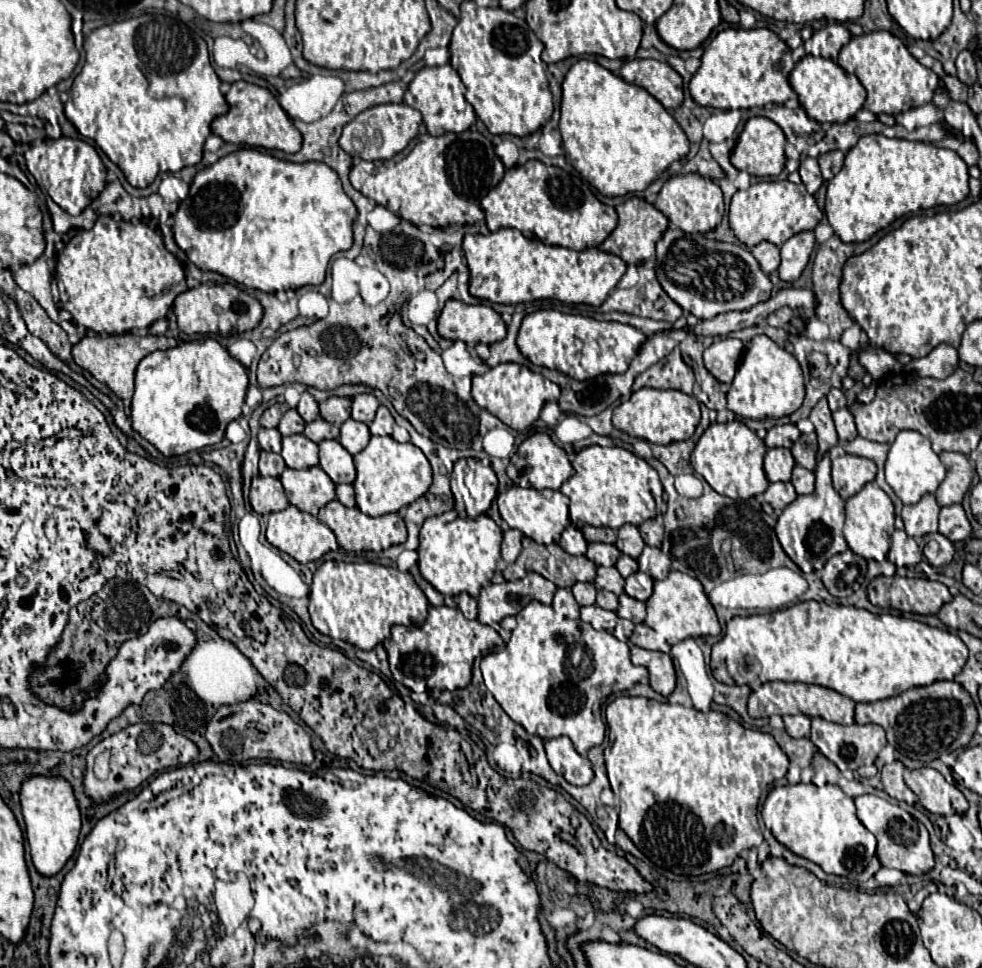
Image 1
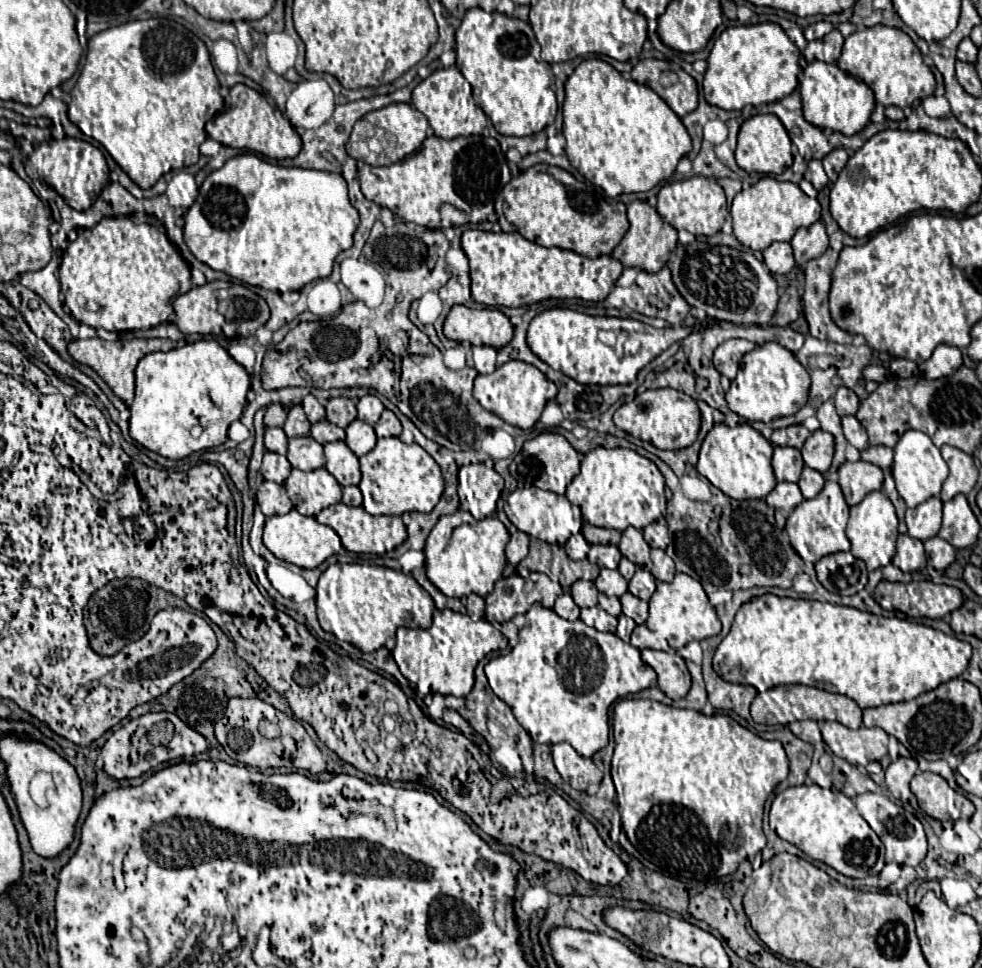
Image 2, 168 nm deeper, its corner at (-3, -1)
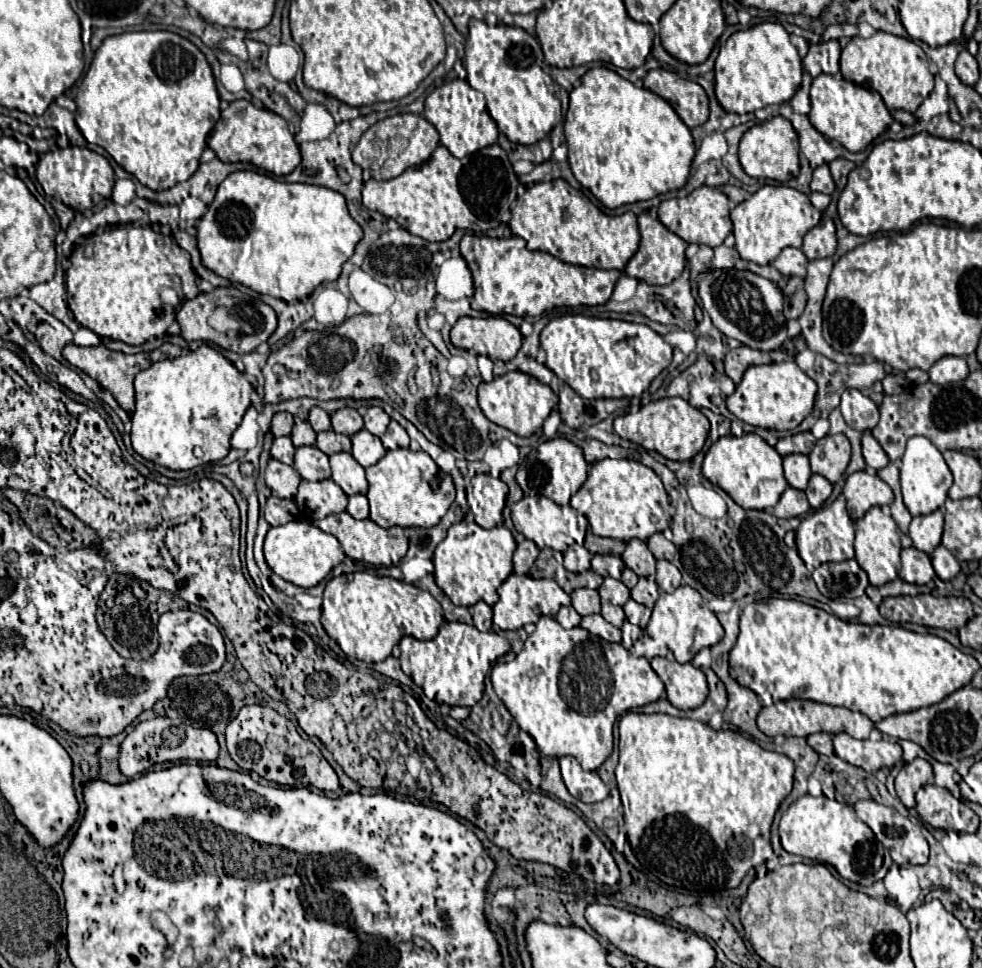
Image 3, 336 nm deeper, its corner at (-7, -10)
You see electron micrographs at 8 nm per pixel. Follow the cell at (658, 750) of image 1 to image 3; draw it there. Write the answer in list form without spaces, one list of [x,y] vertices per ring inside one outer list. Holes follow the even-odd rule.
[[[627,713],[627,715],[621,717],[618,728],[619,760],[617,769],[615,769],[615,777],[623,807],[627,841],[629,841],[635,857],[639,859],[639,863],[647,871],[651,871],[665,885],[671,885],[675,889],[683,889],[683,891],[699,893],[699,895],[715,895],[719,891],[735,889],[743,881],[747,871],[753,868],[752,857],[764,857],[765,862],[765,857],[768,861],[775,856],[770,843],[771,825],[775,817],[775,811],[779,809],[781,801],[791,793],[791,787],[793,787],[793,761],[787,755],[765,751],[755,741],[743,737],[739,731],[731,731],[731,729],[715,731],[707,723],[693,721],[693,719],[671,717],[671,715],[665,715],[665,713],[653,713],[653,715]]]

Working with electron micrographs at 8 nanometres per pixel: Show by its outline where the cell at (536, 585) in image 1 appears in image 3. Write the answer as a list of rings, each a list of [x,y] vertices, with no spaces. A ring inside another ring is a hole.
[[[511,573],[501,583],[497,593],[499,603],[493,605],[493,623],[499,629],[521,629],[527,623],[537,623],[539,617],[543,615],[555,617],[559,607],[571,603],[569,595],[553,579],[533,579],[529,575],[515,575],[515,573]]]

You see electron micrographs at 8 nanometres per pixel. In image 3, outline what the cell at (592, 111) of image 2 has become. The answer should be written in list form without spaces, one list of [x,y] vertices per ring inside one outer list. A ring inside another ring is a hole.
[[[607,67],[589,69],[581,85],[571,91],[565,142],[575,179],[609,209],[685,187],[695,157],[691,131],[675,109],[653,91],[635,87]]]

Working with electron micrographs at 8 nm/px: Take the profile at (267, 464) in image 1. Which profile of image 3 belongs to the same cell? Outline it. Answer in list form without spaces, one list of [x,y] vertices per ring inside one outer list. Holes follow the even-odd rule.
[[[277,459],[269,461],[265,471],[265,483],[275,497],[293,499],[297,495],[299,481],[301,481],[301,475],[297,475],[297,471],[291,465],[285,465]]]

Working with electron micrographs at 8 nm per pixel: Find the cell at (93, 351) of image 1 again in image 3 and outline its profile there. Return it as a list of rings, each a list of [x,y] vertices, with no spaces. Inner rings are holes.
[[[65,345],[63,347],[63,357],[77,369],[81,369],[83,373],[87,373],[89,377],[97,379],[115,399],[117,403],[131,413],[135,409],[135,391],[133,391],[133,379],[139,371],[147,369],[151,365],[151,359],[147,353],[137,353],[137,355],[123,355],[123,353],[115,353],[109,351],[105,345],[97,345],[97,347],[79,347],[79,345]]]

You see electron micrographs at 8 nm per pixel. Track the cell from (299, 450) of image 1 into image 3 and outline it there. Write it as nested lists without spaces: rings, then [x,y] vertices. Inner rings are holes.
[[[315,445],[311,447],[299,447],[295,453],[295,463],[293,469],[307,481],[321,481],[329,479],[331,469],[329,469],[329,457],[317,449]]]

